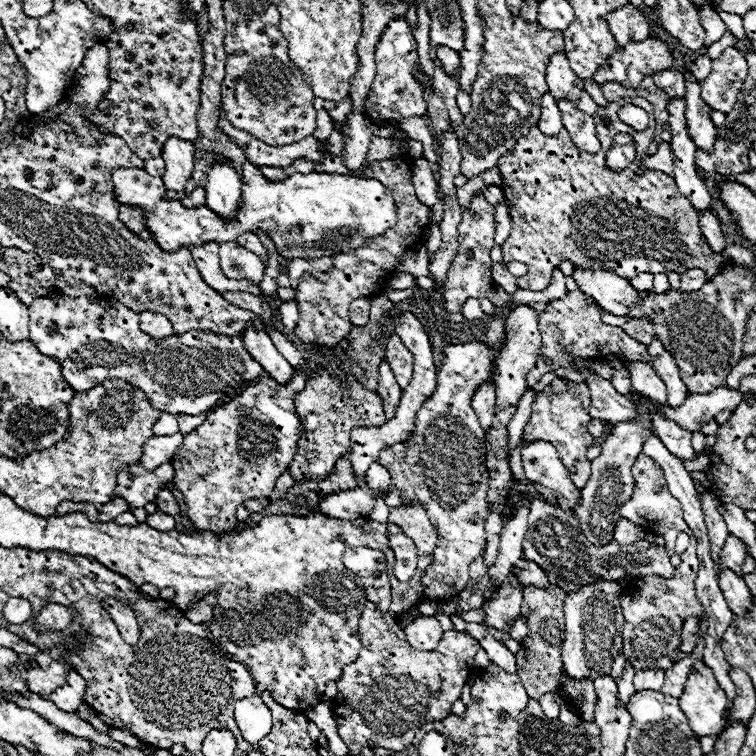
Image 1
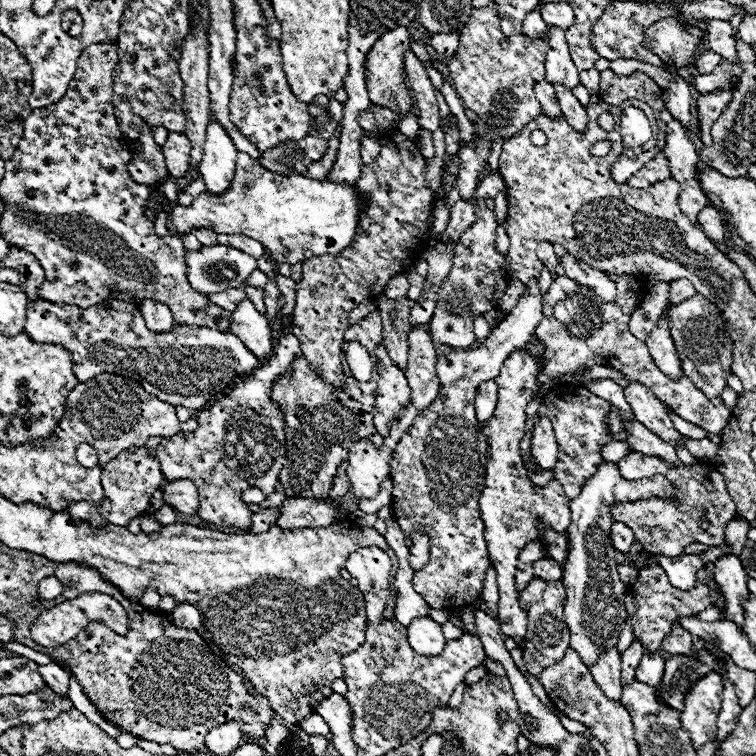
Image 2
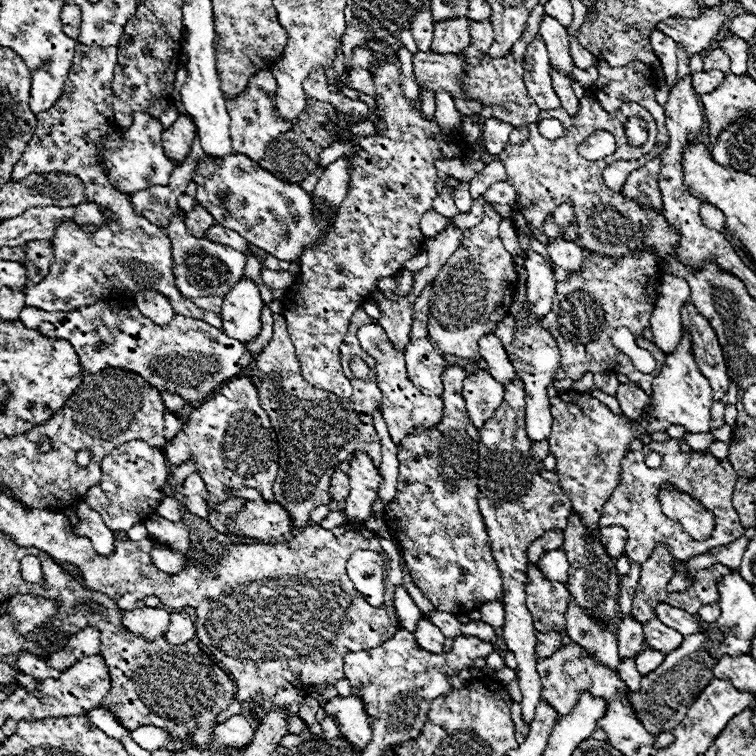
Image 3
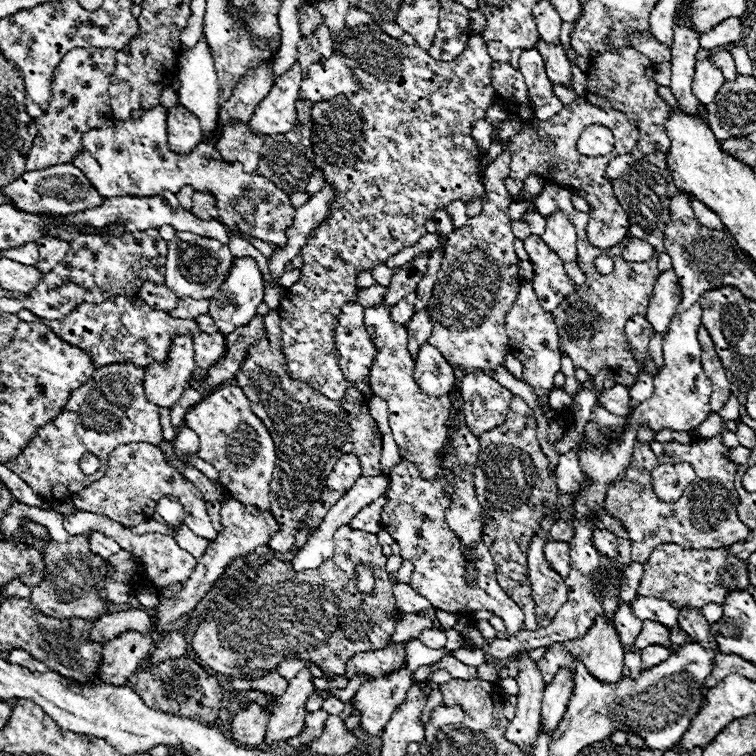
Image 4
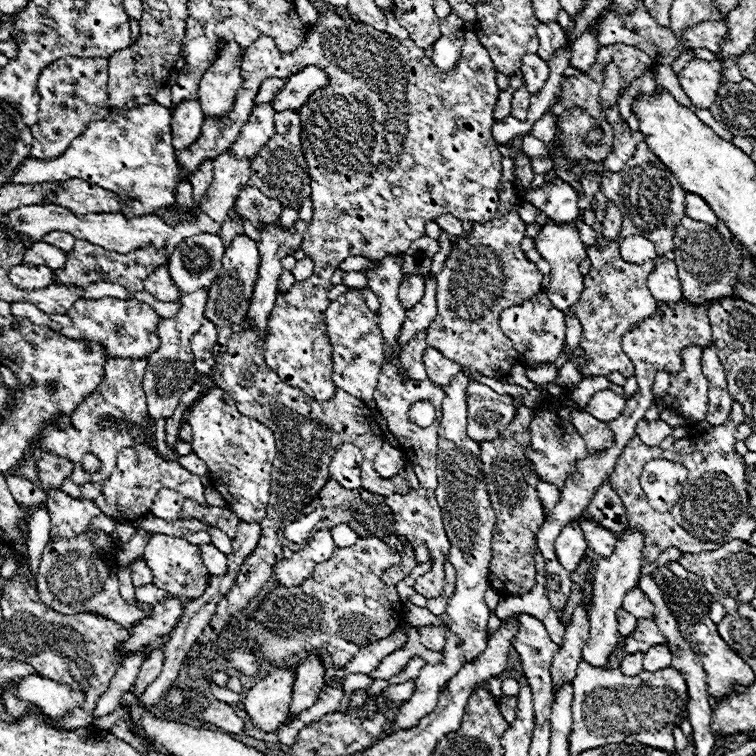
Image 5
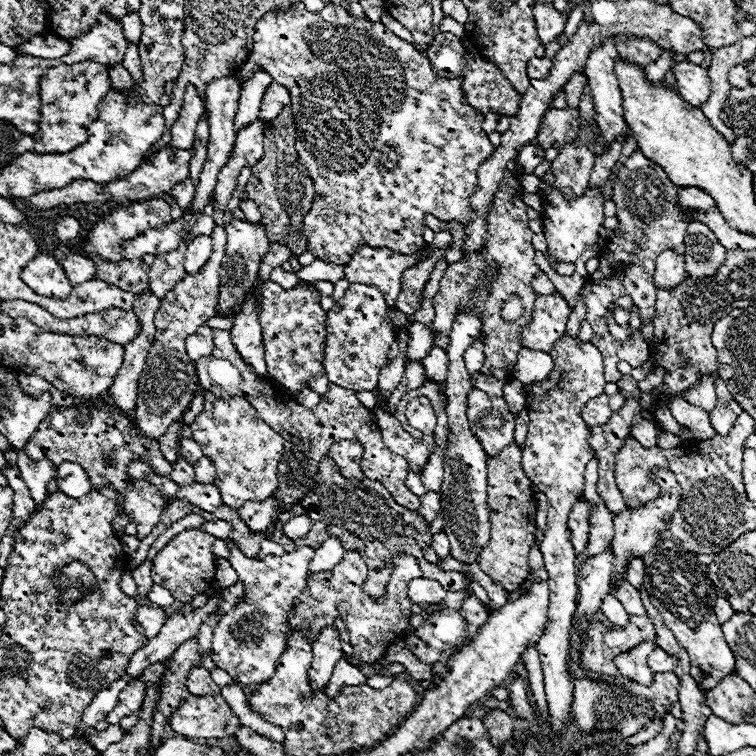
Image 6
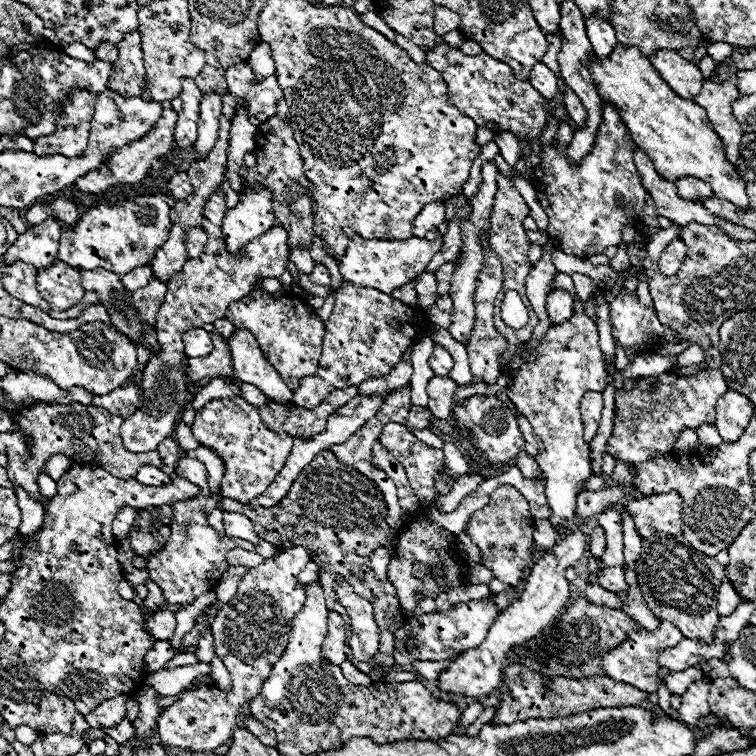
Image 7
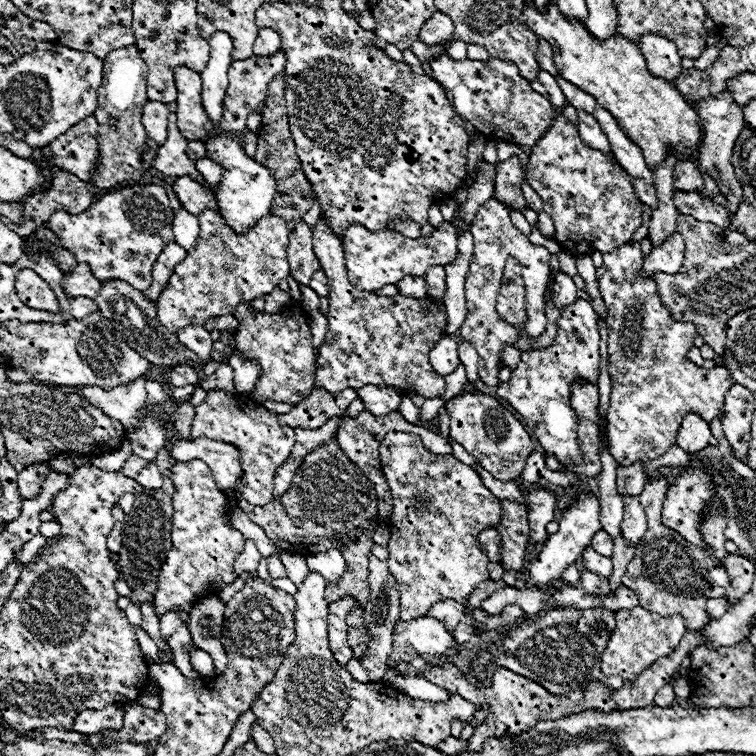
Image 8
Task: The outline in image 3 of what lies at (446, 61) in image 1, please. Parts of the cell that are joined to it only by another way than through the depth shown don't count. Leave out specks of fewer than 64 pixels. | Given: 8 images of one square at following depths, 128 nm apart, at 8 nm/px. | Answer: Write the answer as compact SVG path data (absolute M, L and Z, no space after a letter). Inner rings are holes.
M448 18L434 26L432 50L436 54L460 54L470 44L468 18Z

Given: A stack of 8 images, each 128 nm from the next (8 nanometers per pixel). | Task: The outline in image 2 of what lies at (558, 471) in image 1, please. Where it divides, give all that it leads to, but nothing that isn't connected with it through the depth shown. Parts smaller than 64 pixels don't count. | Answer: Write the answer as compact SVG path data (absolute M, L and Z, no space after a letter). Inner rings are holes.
M540 414L534 416L534 430L532 430L532 458L544 468L554 470L558 454L558 444L552 432L552 424L548 418L542 418Z

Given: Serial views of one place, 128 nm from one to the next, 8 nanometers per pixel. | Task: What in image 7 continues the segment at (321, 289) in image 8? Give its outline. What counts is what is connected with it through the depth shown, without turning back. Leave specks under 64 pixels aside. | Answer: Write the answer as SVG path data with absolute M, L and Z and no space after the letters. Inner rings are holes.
M316 264L314 270L312 270L312 274L310 274L310 280L312 280L314 284L318 284L318 286L330 286L330 274L328 274L326 266Z

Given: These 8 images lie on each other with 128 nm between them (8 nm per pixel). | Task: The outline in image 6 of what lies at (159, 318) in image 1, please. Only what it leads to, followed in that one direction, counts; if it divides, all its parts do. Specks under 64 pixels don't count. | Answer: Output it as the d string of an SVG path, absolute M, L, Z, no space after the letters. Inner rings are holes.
M184 240L176 250L156 256L148 278L150 278L150 290L158 298L164 298L166 292L170 292L174 288L174 284L186 274L186 270L184 270L184 252L186 252L190 242L192 240Z

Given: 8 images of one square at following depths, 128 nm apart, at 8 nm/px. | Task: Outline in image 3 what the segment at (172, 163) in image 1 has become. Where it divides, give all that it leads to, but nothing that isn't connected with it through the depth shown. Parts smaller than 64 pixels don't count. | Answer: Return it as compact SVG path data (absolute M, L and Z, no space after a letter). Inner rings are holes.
M178 114L178 120L162 134L162 146L166 156L176 162L182 162L188 156L194 138L196 138L196 126L192 118L188 118L186 114Z

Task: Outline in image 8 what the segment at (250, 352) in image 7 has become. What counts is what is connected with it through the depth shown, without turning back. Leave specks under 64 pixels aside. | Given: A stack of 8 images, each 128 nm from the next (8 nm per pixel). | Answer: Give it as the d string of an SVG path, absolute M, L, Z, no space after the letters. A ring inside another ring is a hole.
M234 352L230 356L228 364L234 370L234 392L236 394L248 394L260 376L260 368L256 366L256 362L244 360L240 352Z

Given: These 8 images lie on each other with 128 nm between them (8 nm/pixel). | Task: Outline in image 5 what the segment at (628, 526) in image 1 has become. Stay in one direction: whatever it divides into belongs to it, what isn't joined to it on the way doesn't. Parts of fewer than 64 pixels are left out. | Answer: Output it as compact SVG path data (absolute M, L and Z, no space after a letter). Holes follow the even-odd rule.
M584 520L582 522L582 530L584 530L584 538L588 542L588 546L598 554L598 556L608 556L612 554L614 546L616 546L616 534L598 526L594 520Z

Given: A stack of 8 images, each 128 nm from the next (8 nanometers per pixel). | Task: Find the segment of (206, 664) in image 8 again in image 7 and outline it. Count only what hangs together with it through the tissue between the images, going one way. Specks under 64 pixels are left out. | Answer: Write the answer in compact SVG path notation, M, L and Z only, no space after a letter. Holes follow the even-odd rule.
M210 630L202 634L202 640L200 640L200 644L198 644L198 652L196 652L196 656L198 656L198 662L210 664L212 656L214 656L214 648L212 648L212 634L210 634Z

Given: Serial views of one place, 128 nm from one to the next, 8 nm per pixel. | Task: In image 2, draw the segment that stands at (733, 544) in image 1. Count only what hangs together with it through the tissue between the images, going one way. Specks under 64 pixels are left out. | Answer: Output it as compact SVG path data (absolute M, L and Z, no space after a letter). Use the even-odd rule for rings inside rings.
M730 554L724 558L718 558L714 562L714 580L718 582L722 594L724 594L724 610L722 610L722 620L732 620L740 630L744 628L744 606L742 600L750 598L750 590L746 586L748 576L744 574L744 568L740 566L738 556Z

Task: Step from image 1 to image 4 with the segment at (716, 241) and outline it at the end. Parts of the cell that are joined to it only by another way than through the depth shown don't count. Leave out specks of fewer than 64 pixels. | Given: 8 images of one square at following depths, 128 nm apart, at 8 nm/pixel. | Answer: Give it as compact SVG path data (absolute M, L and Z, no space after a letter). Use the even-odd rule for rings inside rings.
M692 200L690 206L692 206L692 210L702 226L708 226L710 230L724 230L724 224L720 222L718 214L714 214L706 204L702 204L700 200Z

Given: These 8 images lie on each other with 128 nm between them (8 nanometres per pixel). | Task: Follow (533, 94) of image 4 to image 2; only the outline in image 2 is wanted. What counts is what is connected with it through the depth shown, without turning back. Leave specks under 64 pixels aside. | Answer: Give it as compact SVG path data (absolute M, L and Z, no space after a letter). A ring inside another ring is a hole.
M536 8L536 10L532 10L530 14L526 14L526 18L524 18L524 34L528 36L528 38L542 38L542 34L546 32L546 22L542 20L542 16L540 16L540 10ZM544 78L544 82L536 82L534 94L536 94L536 100L540 102L544 114L562 116L560 106L558 106L558 100L556 100L556 94L554 94L554 88L552 88L552 84L546 78Z

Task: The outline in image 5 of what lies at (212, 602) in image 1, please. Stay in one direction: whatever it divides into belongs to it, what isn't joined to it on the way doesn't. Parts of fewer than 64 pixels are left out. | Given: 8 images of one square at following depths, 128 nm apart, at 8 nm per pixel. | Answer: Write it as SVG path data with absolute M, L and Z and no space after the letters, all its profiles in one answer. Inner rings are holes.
M160 646L160 648L156 648L156 650L152 652L152 658L148 658L148 660L142 664L142 670L140 670L140 674L138 674L138 680L136 680L136 684L132 686L132 690L130 690L136 698L140 698L140 696L144 694L146 686L158 678L160 670L162 670L162 660L164 660L164 654L162 654L162 646Z

